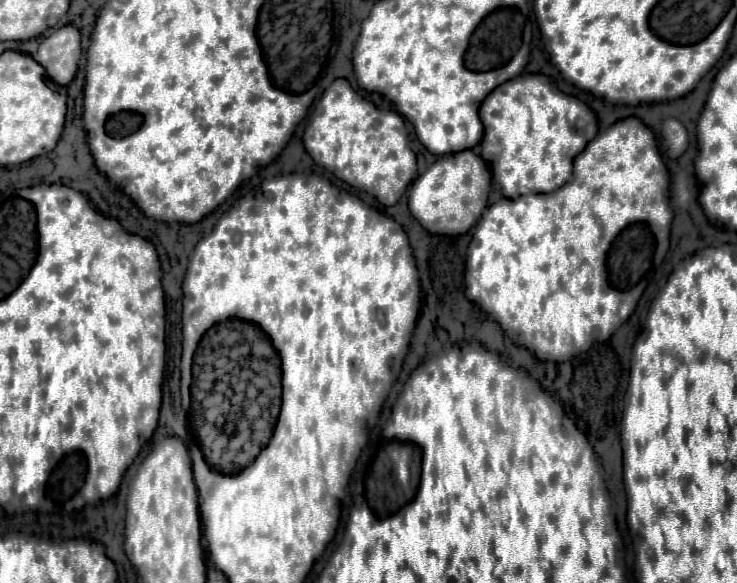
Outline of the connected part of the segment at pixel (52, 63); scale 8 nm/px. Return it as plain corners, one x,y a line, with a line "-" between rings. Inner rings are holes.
66,24
44,38
34,54
34,58
48,70
48,76
60,86
66,86
78,70
78,60
82,54
80,38
80,30
72,24

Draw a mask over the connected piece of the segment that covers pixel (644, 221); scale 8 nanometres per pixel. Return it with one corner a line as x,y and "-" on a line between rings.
624,118
612,124
608,130
604,130
598,138
588,142
584,152
576,158
574,164
574,176
558,190
548,194
524,194
520,198
502,198
488,206
478,220
476,228
472,230
472,240
468,246
468,262
466,262
466,296
476,302
484,312
494,318
504,332
518,344
532,350
540,360
554,360
554,362
566,362
568,358
574,358
578,352
590,350
596,342
608,340
616,328
622,324
620,312
622,306
636,306
636,298
632,296
632,290
640,284
642,276
654,266
658,258
662,258
668,252
670,244
670,228
672,228
672,208
668,202
668,186
670,186
670,174
668,168
660,156
660,150
656,146
654,132
640,120
640,118

